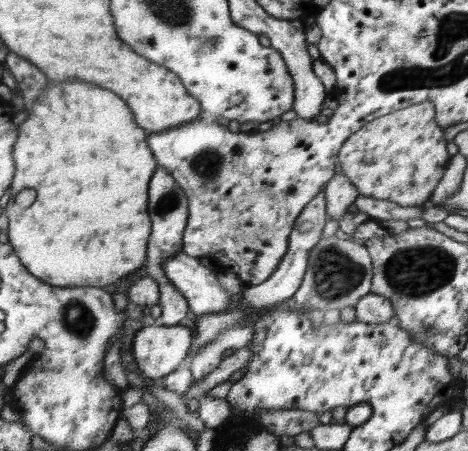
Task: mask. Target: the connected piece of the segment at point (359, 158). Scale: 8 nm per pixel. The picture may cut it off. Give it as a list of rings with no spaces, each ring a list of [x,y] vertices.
[[[432,101],[420,102],[402,110],[378,117],[352,134],[338,151],[338,169],[352,181],[362,196],[381,201],[392,201],[400,206],[429,205],[430,196],[444,176],[451,156],[448,155],[444,129],[436,122]]]

